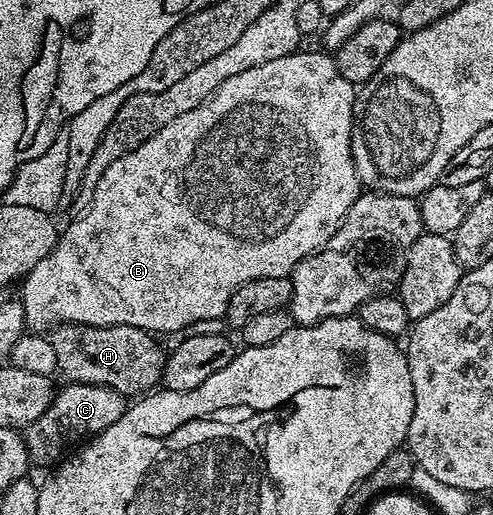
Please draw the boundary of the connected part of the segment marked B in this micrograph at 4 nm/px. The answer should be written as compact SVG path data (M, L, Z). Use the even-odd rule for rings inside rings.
M297 49L291 55L266 61L230 77L197 108L190 109L188 113L162 126L150 138L142 141L138 149L126 153L126 157L118 157L118 161L114 161L114 165L110 165L110 169L98 177L94 201L90 201L88 208L71 220L73 223L65 231L63 228L59 232L52 253L42 257L42 261L38 261L38 265L34 265L34 269L30 269L30 273L22 280L24 321L29 332L44 333L60 324L82 327L130 325L149 333L184 333L196 323L205 323L211 319L223 320L228 314L230 297L244 283L258 281L262 277L289 277L304 258L327 245L362 193L362 184L354 169L352 156L352 121L358 91L353 83L342 77L342 73L338 73L335 58L331 54L323 50L304 50Z

